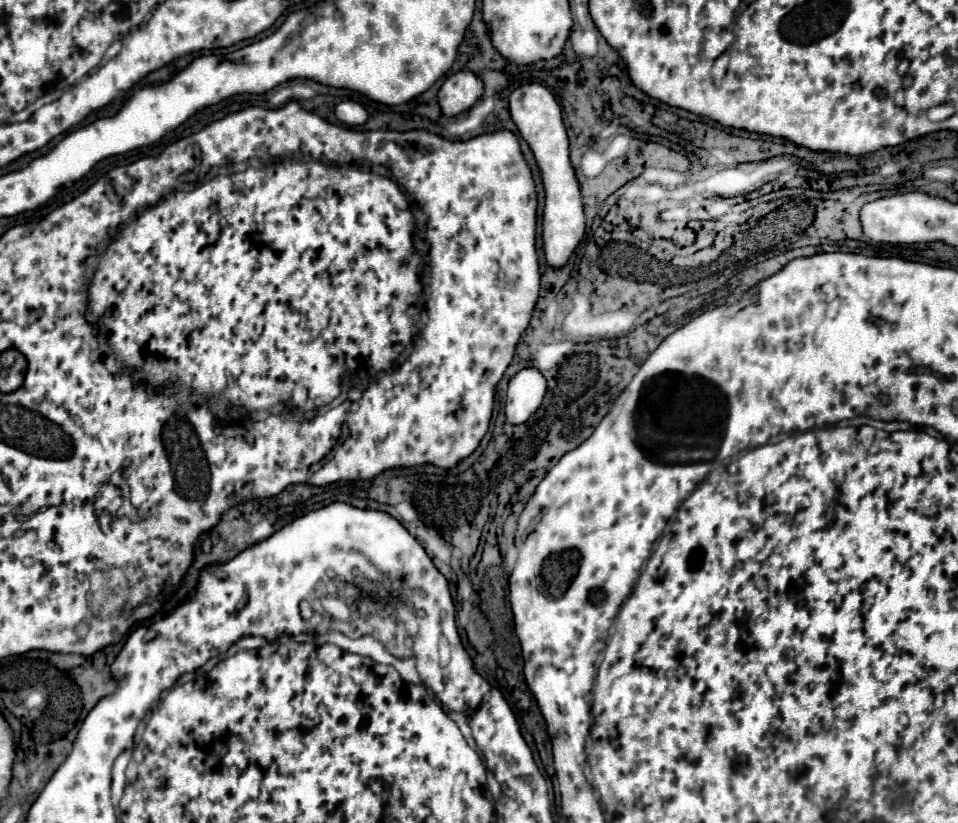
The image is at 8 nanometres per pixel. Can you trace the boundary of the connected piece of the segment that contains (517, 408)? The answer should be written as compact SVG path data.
M523 368L509 380L505 416L511 424L527 422L543 402L547 380L537 368Z

